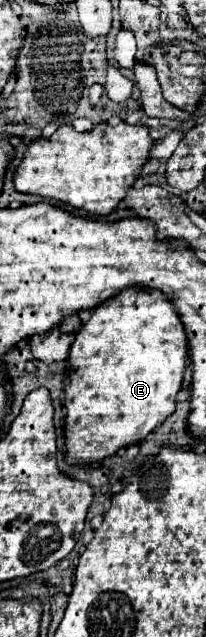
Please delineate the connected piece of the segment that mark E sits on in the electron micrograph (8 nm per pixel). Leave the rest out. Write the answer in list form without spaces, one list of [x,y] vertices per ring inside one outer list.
[[[129,287],[117,297],[103,301],[93,309],[91,319],[79,329],[69,357],[65,375],[65,447],[71,463],[101,461],[121,447],[143,441],[173,411],[177,393],[183,383],[185,357],[189,341],[183,323],[167,297],[157,289]]]

